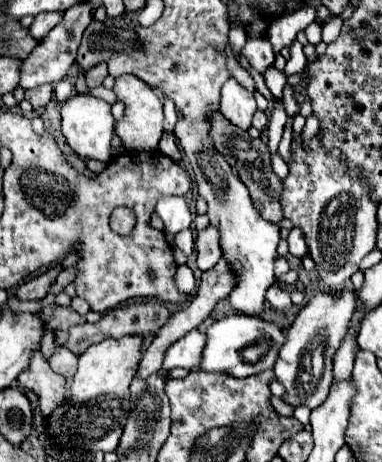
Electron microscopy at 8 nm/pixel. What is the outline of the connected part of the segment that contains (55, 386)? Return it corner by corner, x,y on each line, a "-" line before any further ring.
40,349
32,351
30,367
24,369
16,381
18,381
18,387
32,389
38,393
44,417
50,415
54,407
58,407
68,397
66,379
60,373
52,371
48,359
42,355

